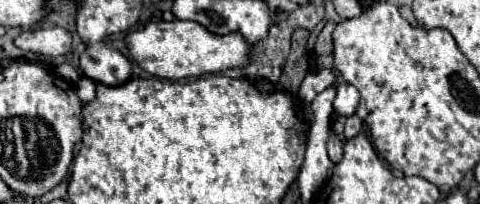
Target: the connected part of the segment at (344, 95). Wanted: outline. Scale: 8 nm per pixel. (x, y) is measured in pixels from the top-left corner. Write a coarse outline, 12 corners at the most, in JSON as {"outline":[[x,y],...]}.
{"outline":[[338,83],[336,115],[354,115],[360,93],[350,83]]}

